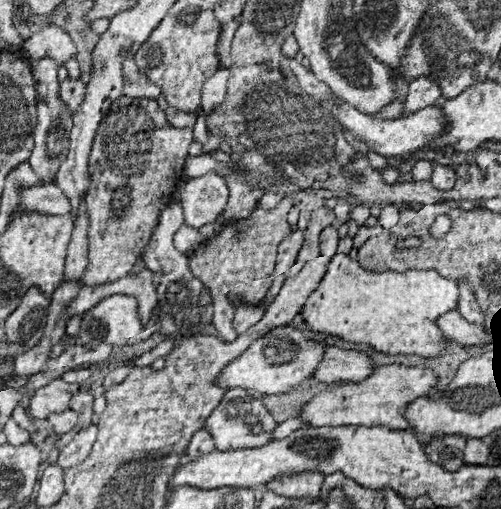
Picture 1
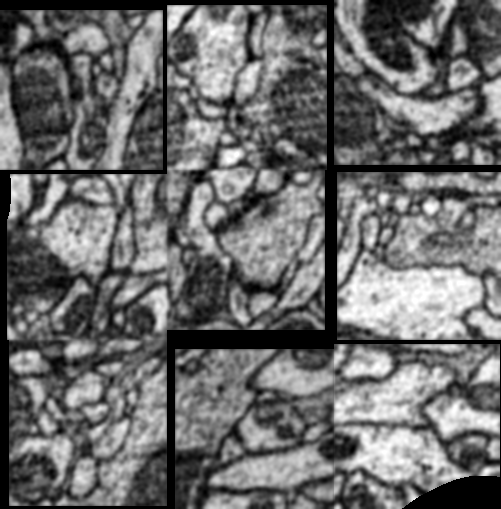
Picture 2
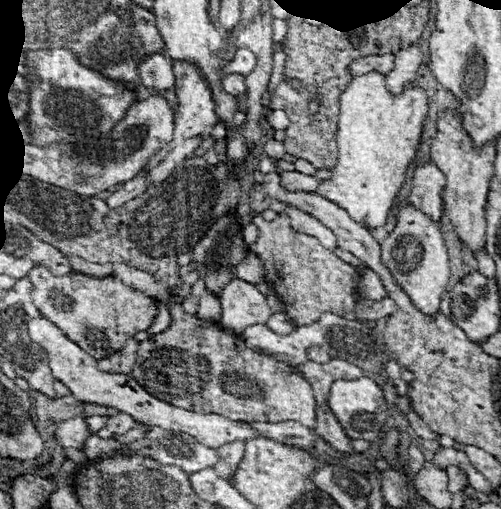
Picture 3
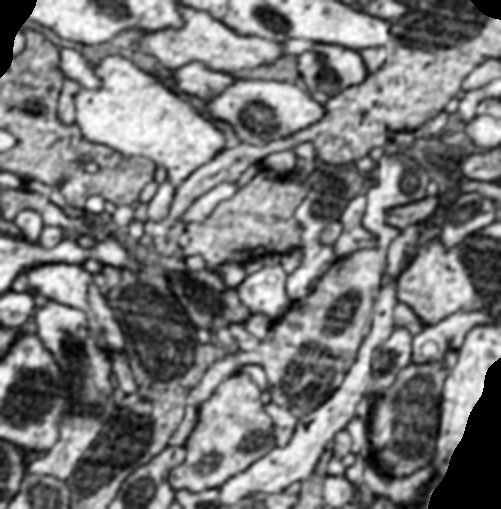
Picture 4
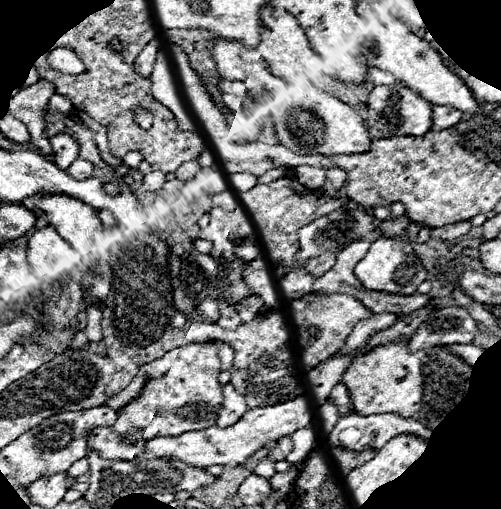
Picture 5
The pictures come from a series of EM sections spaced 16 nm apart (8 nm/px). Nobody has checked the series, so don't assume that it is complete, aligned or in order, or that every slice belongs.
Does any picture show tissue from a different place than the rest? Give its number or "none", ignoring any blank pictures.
none

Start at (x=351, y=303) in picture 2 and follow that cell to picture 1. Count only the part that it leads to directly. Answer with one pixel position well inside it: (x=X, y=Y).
(x=396, y=312)

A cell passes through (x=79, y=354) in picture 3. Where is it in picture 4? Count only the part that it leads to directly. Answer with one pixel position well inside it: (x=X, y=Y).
(x=301, y=455)

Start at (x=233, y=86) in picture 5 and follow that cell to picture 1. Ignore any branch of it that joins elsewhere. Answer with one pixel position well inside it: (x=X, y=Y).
(x=341, y=365)

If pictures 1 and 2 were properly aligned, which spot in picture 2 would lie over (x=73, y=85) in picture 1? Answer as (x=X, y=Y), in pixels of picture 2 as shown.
(x=108, y=81)

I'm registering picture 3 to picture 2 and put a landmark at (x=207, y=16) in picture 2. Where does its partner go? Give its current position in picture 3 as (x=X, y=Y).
(x=67, y=314)

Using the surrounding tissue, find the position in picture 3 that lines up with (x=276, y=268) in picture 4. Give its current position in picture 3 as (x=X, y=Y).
(x=267, y=311)

